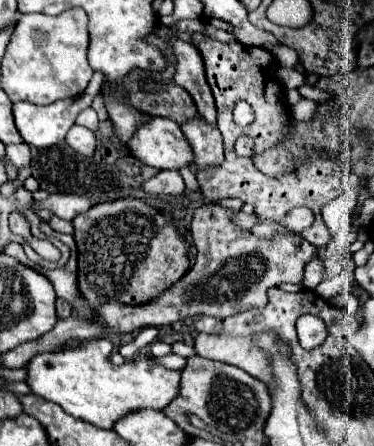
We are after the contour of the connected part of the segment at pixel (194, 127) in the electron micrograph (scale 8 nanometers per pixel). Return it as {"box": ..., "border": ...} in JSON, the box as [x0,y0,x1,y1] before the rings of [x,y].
{"box":[180,114,224,168],"border":[[[200,114],[184,122],[180,126],[188,142],[192,144],[194,158],[196,158],[196,168],[216,168],[224,160],[224,146],[222,146],[222,134],[216,126],[204,122]]]}

